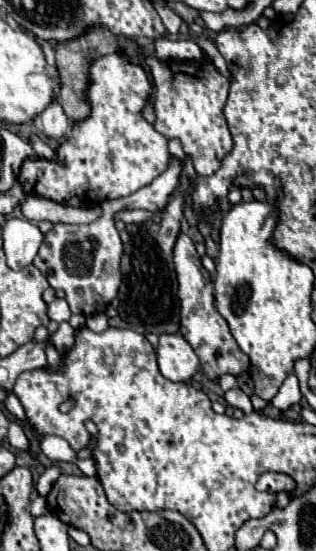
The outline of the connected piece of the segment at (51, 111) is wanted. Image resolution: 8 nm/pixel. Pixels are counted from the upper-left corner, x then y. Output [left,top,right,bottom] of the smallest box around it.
[41,101,71,139]

